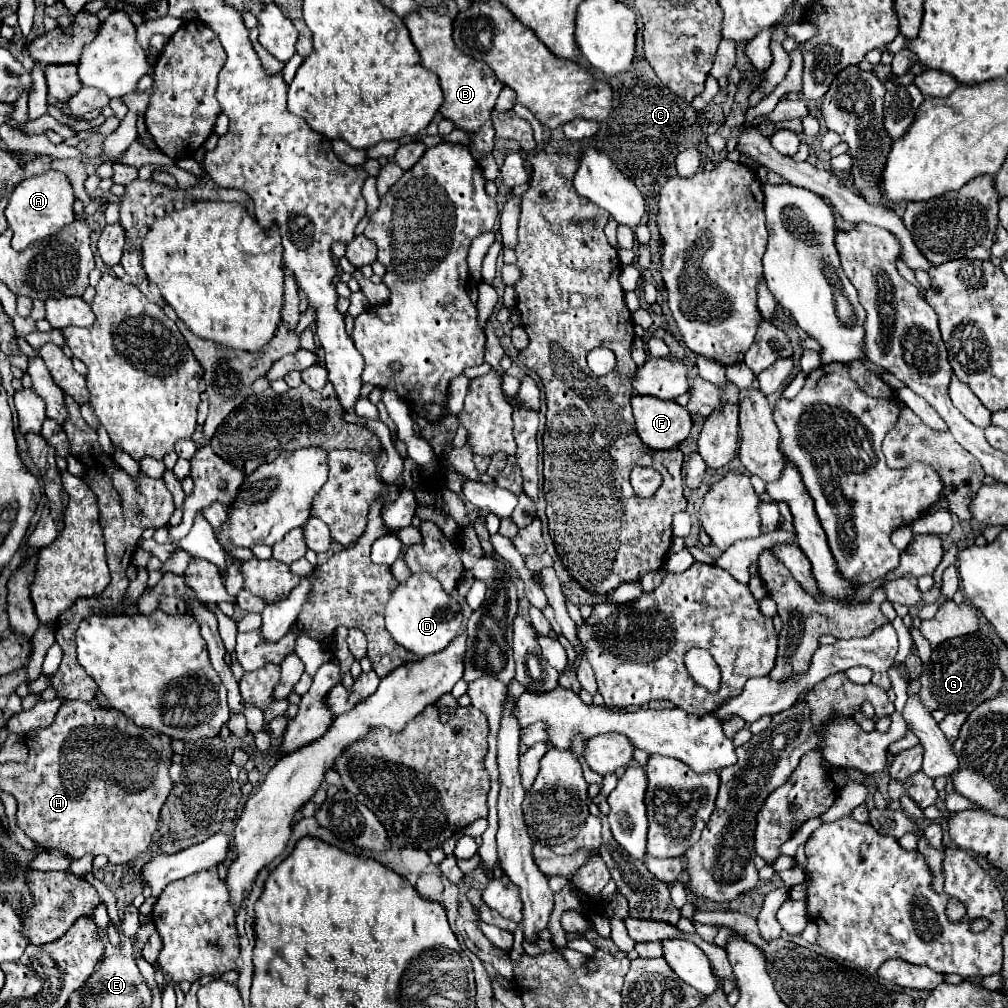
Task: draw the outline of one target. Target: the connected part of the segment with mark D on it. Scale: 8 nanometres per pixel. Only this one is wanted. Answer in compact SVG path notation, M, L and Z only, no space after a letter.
M426 573L412 575L406 583L400 583L388 601L384 615L386 629L392 635L392 639L420 657L442 651L458 635L464 619L458 601L446 595L440 583Z

